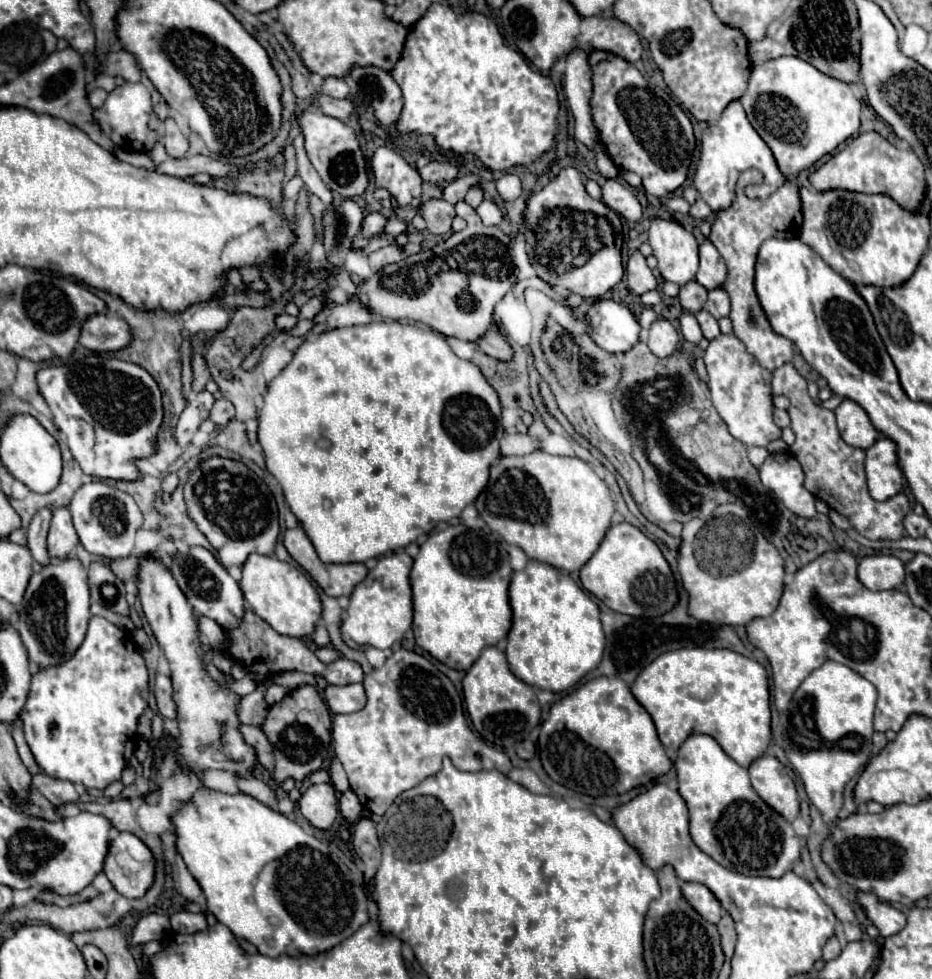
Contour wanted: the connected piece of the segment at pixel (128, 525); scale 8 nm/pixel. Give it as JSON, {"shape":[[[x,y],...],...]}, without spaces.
{"shape":[[[91,482],[81,486],[75,492],[69,510],[71,510],[79,540],[87,552],[109,558],[109,560],[125,558],[133,554],[135,532],[143,526],[143,514],[129,494],[117,488],[111,488],[105,482]]]}

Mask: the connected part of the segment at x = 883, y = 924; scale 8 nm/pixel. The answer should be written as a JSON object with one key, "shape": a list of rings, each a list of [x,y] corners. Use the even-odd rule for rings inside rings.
{"shape":[[[857,890],[855,902],[863,908],[865,916],[879,928],[881,936],[885,936],[885,938],[891,936],[891,934],[897,934],[905,926],[905,922],[907,922],[907,918],[897,908],[893,908],[891,904],[881,902],[871,892]]]}

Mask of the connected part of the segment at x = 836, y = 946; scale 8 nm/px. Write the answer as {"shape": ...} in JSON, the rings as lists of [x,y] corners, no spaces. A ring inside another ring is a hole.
{"shape":[[[837,936],[829,938],[827,944],[825,944],[825,948],[823,948],[823,960],[827,962],[827,960],[831,960],[831,958],[837,958],[837,956],[839,956],[839,950],[841,950],[841,944],[839,944]]]}

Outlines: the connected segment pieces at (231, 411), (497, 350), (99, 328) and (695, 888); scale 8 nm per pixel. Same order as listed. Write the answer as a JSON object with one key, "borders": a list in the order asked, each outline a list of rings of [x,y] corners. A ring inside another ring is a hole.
{"borders":[[[[217,400],[213,410],[211,410],[211,420],[217,424],[217,426],[225,426],[229,420],[235,418],[235,408],[229,400]]],[[[489,330],[477,344],[485,354],[489,354],[495,360],[511,360],[513,358],[513,348],[499,334],[499,330]]],[[[95,314],[83,324],[81,344],[93,352],[117,352],[133,340],[127,322],[115,314]]],[[[683,882],[681,890],[687,902],[691,902],[691,906],[703,918],[707,918],[707,922],[717,924],[721,920],[721,902],[715,898],[715,894],[707,886],[697,884],[697,882]]]]}

